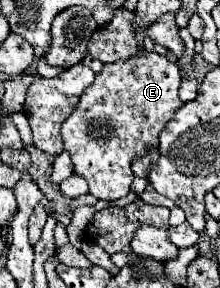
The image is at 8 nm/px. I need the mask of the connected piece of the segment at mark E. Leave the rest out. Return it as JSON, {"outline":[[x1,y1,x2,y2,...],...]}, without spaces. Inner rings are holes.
{"outline":[[139,47,131,59,103,65,61,129,63,147,73,161,73,173,89,183,91,195,115,201,131,191,131,161,147,157,149,151,157,147,159,133,183,105,179,85,181,73,177,63,145,47]]}

